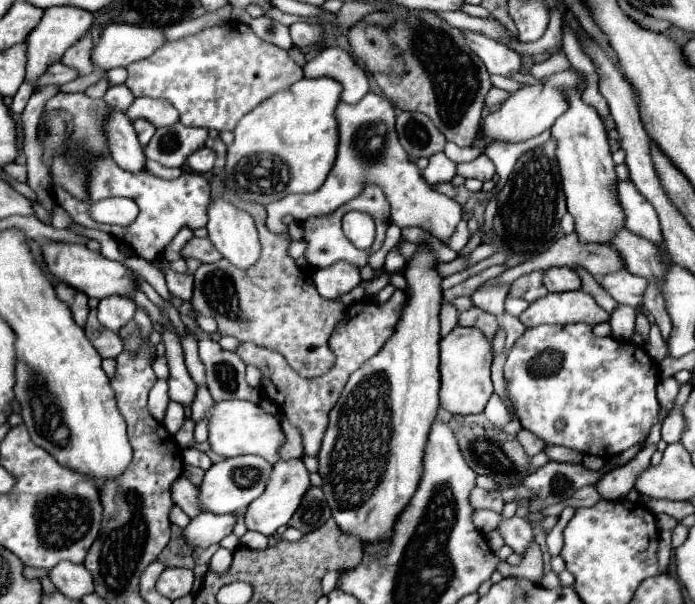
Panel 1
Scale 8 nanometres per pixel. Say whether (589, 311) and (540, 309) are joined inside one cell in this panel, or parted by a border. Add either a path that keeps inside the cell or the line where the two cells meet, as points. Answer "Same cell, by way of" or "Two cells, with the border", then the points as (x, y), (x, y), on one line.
Same cell, by way of (565, 310)

